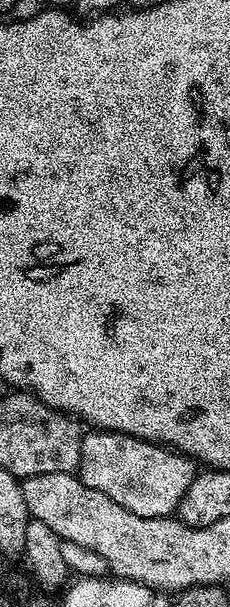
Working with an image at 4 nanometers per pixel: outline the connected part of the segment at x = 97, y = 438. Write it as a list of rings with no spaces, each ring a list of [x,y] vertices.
[[[89,430],[81,438],[81,481],[139,518],[172,517],[198,471],[198,465],[181,452],[122,432]]]

